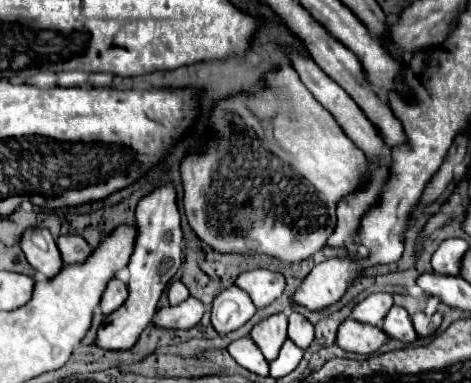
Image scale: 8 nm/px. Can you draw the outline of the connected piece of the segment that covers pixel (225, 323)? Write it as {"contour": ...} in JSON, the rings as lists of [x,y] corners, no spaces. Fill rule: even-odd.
{"contour":[[[229,286],[213,300],[211,324],[217,332],[231,332],[243,326],[255,314],[255,304],[241,288]]]}

